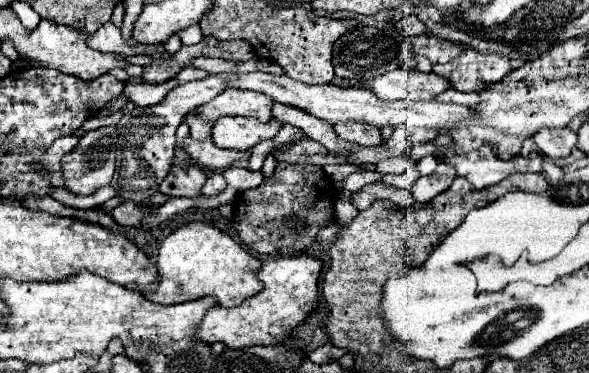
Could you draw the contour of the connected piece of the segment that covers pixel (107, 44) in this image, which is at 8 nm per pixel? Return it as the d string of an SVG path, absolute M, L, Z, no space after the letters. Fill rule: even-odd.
M106 22L94 34L90 34L86 44L88 44L88 48L100 50L100 52L116 52L122 56L140 54L140 46L136 46L134 42L126 44L120 36L120 28L116 28L112 22Z

